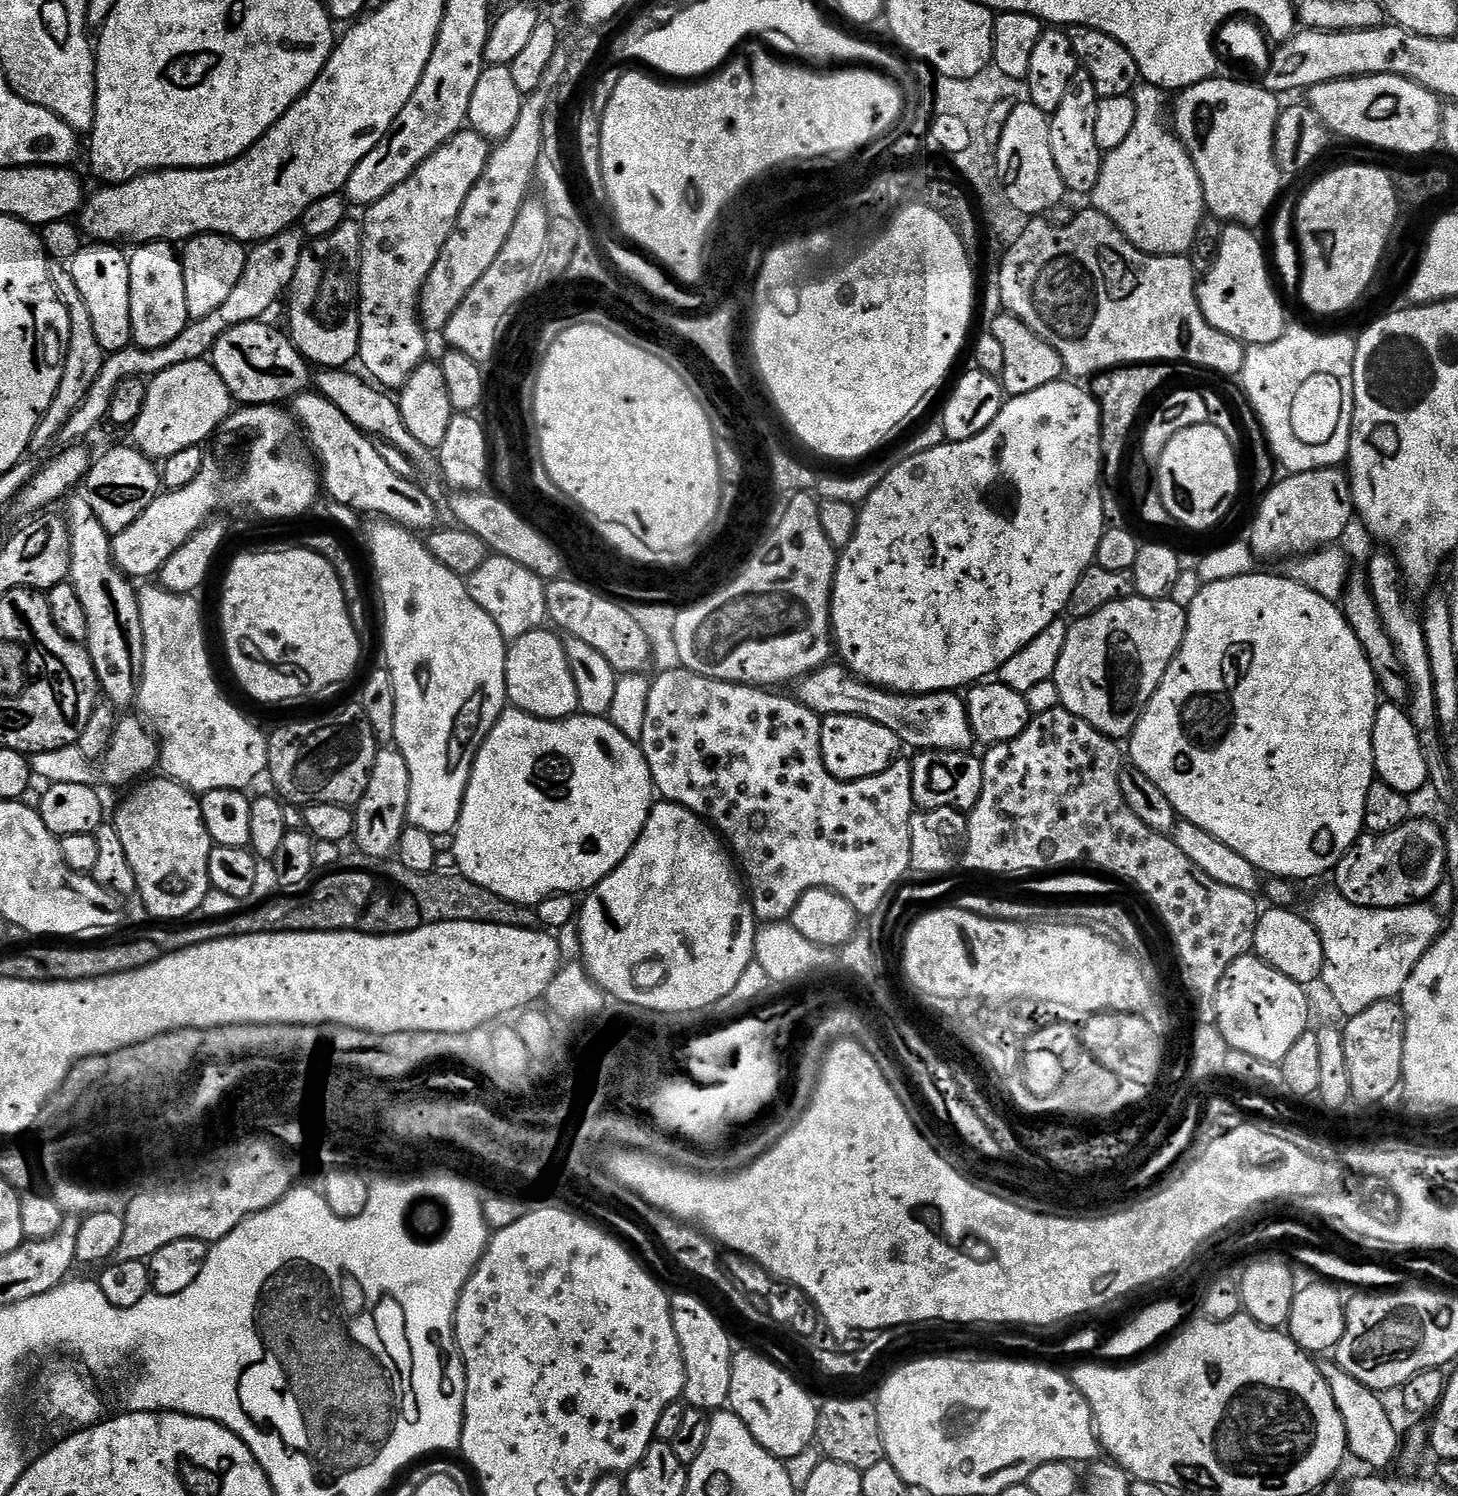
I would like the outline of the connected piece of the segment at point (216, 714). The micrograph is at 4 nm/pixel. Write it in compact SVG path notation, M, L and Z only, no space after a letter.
M159 586L153 588L140 588L138 592L138 610L142 618L142 638L144 639L144 669L142 670L142 682L140 683L140 694L138 697L139 715L150 725L151 731L159 737L160 758L158 768L165 777L176 780L182 787L188 788L195 794L213 792L214 790L226 790L234 788L237 790L247 789L247 784L252 784L261 775L265 775L268 767L268 736L260 733L230 701L224 697L218 681L212 677L212 660L208 657L208 640L204 637L204 612L200 609L197 597L183 592L167 592Z

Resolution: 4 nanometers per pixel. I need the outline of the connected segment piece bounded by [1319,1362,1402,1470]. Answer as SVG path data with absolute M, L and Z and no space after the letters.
M1329 1362L1319 1365L1322 1378L1326 1378L1326 1386L1330 1386L1330 1394L1334 1394L1334 1406L1338 1406L1338 1414L1342 1414L1342 1422L1346 1426L1348 1435L1348 1450L1354 1457L1357 1456L1364 1464L1369 1464L1369 1469L1384 1470L1384 1467L1395 1458L1396 1452L1401 1451L1402 1436L1396 1433L1396 1428L1392 1425L1392 1420L1388 1417L1388 1412L1384 1409L1384 1404L1379 1395L1371 1388L1362 1386L1346 1370L1342 1370L1339 1364Z

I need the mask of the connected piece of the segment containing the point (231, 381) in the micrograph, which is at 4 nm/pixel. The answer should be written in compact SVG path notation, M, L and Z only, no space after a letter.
M251 320L226 330L212 348L210 363L222 382L226 382L233 401L244 406L280 406L295 400L300 393L310 388L309 362L283 331L280 333L278 329L271 328L268 322Z

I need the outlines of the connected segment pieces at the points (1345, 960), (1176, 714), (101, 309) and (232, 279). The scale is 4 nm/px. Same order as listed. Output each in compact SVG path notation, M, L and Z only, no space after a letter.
M1335 890L1320 892L1313 898L1310 919L1322 938L1324 951L1322 984L1328 987L1333 1002L1344 1011L1345 1017L1356 1016L1362 1010L1366 1010L1366 1006L1378 1000L1399 997L1411 972L1442 931L1442 918L1431 903L1413 902L1401 904L1399 908L1363 908L1354 906Z
M1256 572L1253 576L1237 574L1229 580L1214 580L1203 585L1204 589L1193 598L1192 604L1187 605L1188 625L1182 646L1170 662L1158 690L1154 690L1150 702L1144 707L1144 713L1132 731L1130 745L1131 763L1142 770L1162 794L1166 794L1179 819L1194 822L1194 826L1202 826L1202 830L1226 842L1230 850L1242 854L1257 872L1269 872L1269 877L1295 882L1320 876L1323 872L1331 873L1341 856L1365 831L1366 794L1370 794L1370 786L1377 779L1372 731L1378 707L1378 685L1374 670L1362 650L1362 642L1358 642L1354 630L1348 625L1341 605L1322 598L1322 594L1310 590L1299 580L1284 576L1267 576L1264 572Z
M92 242L81 247L80 253L70 261L74 274L74 282L78 282L78 294L82 294L82 302L86 302L86 310L90 310L90 319L94 326L94 334L98 337L98 346L102 346L105 354L111 354L129 347L133 343L132 323L130 322L130 266L129 257L119 252L119 247L108 242Z
M215 234L194 236L183 245L183 248L182 263L186 282L188 319L189 321L201 320L214 314L214 310L218 310L218 306L222 306L222 302L230 298L230 290L234 290L234 286L238 286L242 278L242 270L248 261L249 249L239 240Z

